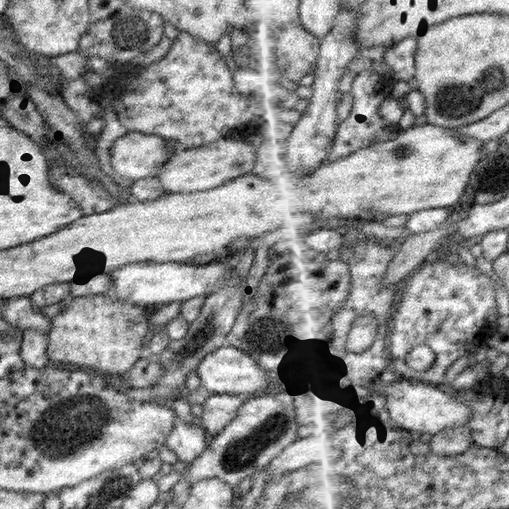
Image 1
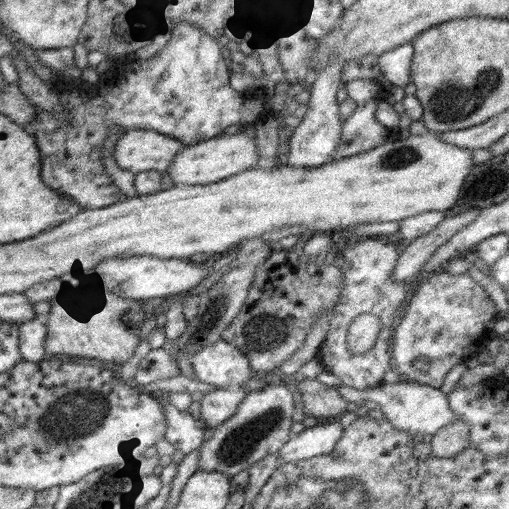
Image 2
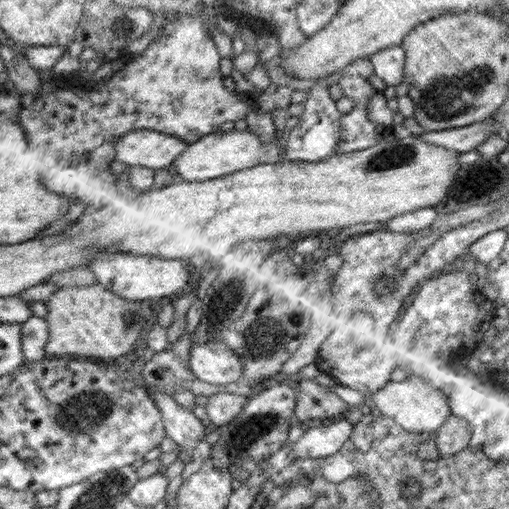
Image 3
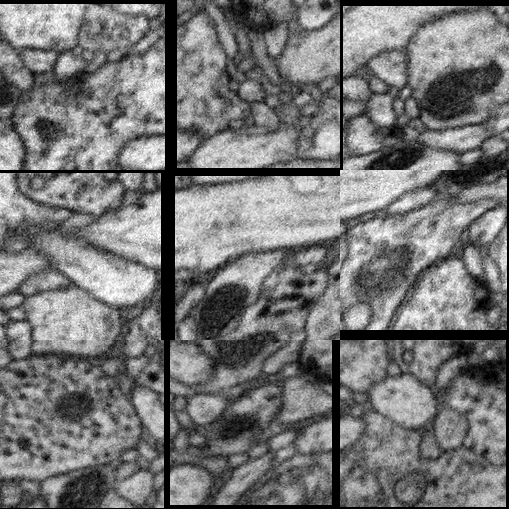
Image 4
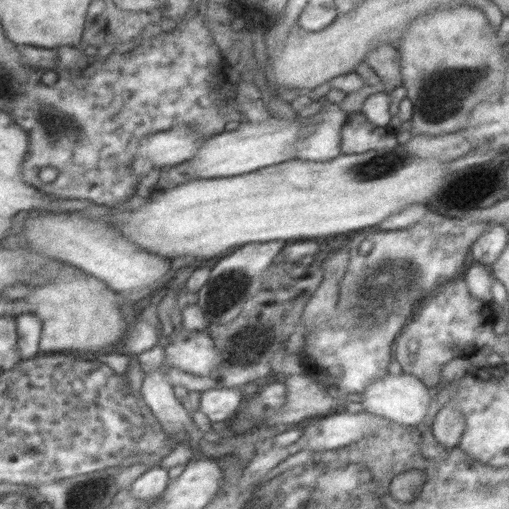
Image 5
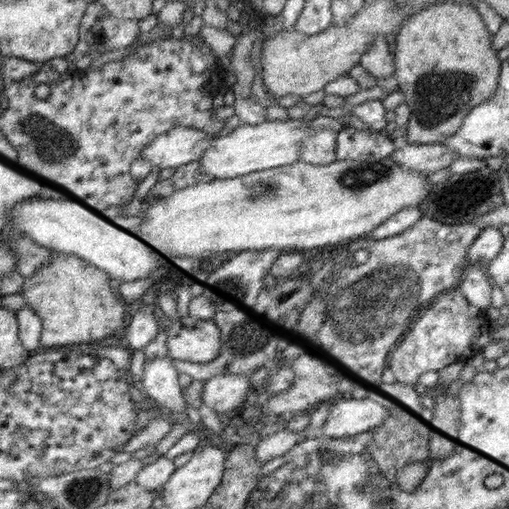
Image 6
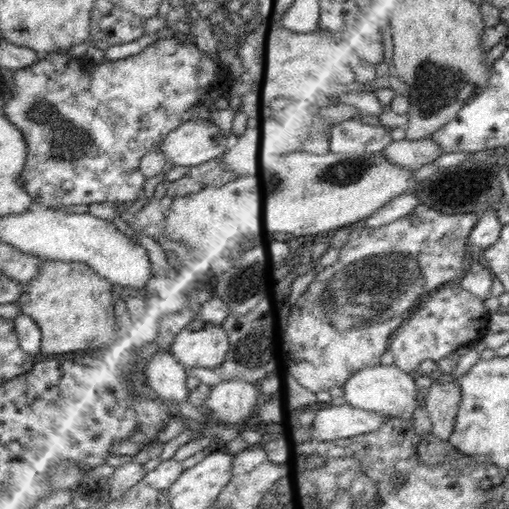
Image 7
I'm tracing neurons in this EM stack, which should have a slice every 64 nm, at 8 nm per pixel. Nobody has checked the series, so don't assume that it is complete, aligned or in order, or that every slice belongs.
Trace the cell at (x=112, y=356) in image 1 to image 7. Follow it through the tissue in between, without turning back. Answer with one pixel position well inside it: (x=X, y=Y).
(x=73, y=305)

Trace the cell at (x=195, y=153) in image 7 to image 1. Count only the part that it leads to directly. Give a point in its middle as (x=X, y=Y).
(x=135, y=156)

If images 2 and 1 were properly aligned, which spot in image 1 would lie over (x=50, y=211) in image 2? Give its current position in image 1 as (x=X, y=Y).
(x=50, y=215)

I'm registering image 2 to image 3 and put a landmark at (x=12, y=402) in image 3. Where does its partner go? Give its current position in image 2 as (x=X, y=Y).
(x=8, y=400)

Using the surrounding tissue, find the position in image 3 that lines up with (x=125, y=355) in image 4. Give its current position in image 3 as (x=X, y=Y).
(x=142, y=351)

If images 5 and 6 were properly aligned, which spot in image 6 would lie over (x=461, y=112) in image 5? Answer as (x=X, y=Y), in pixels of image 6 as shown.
(x=459, y=116)

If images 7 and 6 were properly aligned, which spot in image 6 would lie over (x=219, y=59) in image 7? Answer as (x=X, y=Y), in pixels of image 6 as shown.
(x=208, y=60)

